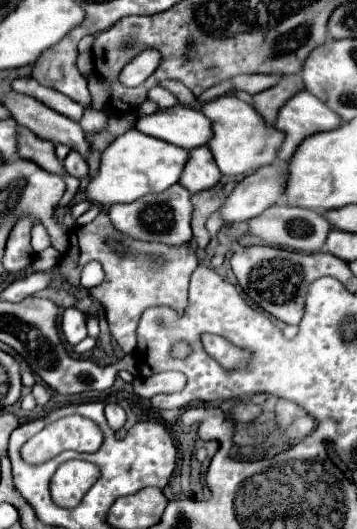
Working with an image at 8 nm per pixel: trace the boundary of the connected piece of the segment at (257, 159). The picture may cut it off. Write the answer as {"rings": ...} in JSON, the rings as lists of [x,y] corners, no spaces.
{"rings":[[[222,95],[214,101],[204,103],[200,111],[212,121],[212,137],[206,143],[206,147],[212,151],[214,161],[222,175],[236,177],[274,163],[276,149],[280,147],[282,141],[282,133],[276,131],[274,127],[266,127],[264,119],[254,111],[250,103],[244,103],[234,95]]]}

